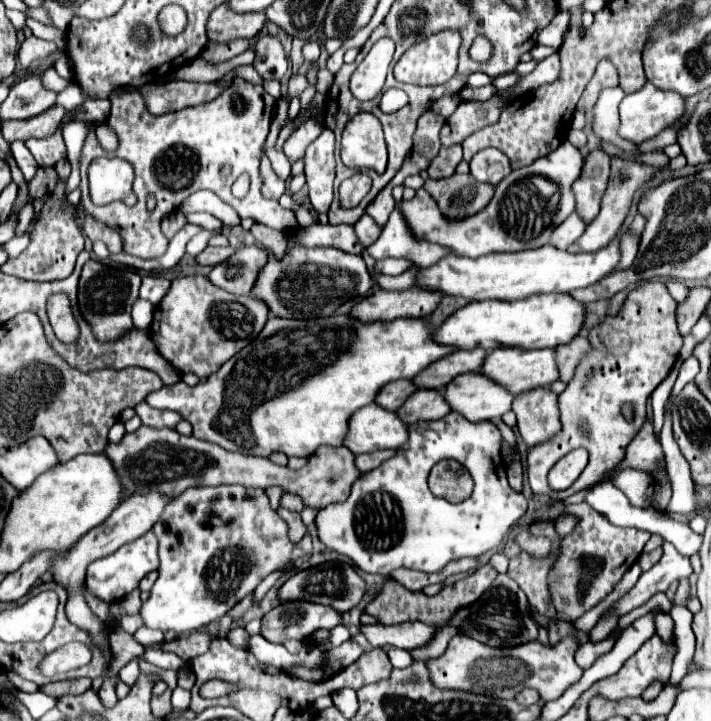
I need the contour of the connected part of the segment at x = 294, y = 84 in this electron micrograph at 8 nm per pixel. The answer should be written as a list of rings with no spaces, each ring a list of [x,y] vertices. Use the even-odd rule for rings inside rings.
[[[293,76],[293,78],[289,80],[289,86],[287,86],[287,100],[299,96],[307,86],[309,86],[309,82],[307,82],[305,76]]]

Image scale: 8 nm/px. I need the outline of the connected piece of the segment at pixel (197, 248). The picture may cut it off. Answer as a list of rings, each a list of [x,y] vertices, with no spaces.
[[[203,230],[201,234],[193,236],[193,238],[189,240],[189,244],[187,244],[187,254],[197,256],[199,252],[203,252],[203,250],[207,248],[207,242],[209,242],[213,236],[215,236],[215,232],[212,232],[211,230]]]

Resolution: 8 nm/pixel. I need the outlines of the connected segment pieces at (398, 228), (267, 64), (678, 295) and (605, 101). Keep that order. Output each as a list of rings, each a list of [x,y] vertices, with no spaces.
[[[395,210],[389,216],[389,222],[385,224],[381,236],[369,246],[369,254],[375,260],[389,258],[389,256],[393,256],[393,258],[409,258],[419,268],[427,268],[427,266],[433,266],[443,256],[451,254],[451,250],[447,250],[443,246],[437,246],[437,244],[429,244],[425,240],[417,240],[409,232],[401,212]]]
[[[271,34],[259,36],[259,40],[255,44],[253,66],[267,80],[279,80],[287,72],[289,60],[283,52],[281,42],[275,36],[271,36]]]
[[[667,280],[665,284],[667,284],[667,290],[675,302],[683,302],[687,298],[687,288],[679,280]]]
[[[619,86],[617,88],[603,88],[599,92],[597,104],[593,108],[593,134],[601,142],[609,142],[609,144],[619,146],[629,156],[639,156],[641,152],[637,150],[635,142],[621,140],[621,136],[617,136],[617,124],[619,124],[617,106],[623,100],[623,96],[625,94]]]

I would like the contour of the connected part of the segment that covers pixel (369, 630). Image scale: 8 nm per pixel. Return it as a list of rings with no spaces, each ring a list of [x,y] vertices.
[[[405,622],[405,624],[395,624],[395,626],[363,624],[361,632],[373,648],[397,646],[403,650],[413,650],[427,644],[433,638],[435,628],[423,622]]]

